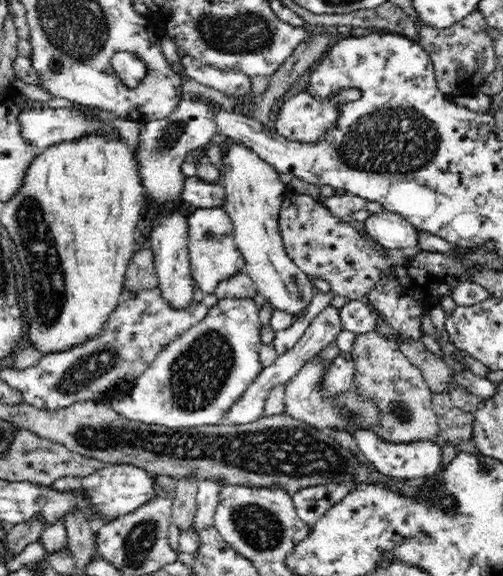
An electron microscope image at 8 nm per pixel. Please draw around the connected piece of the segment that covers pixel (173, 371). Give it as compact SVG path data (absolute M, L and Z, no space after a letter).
M221 299L218 300L212 308L206 319L199 325L191 328L188 332L179 335L175 340L172 340L166 347L159 352L155 360L146 368L141 376L138 376L134 382L134 387L129 395L124 399L114 397L111 400L111 408L116 414L123 415L123 418L145 424L160 424L167 428L193 428L215 426L223 424L227 412L241 400L246 388L258 378L259 373L263 370L261 360L259 360L259 351L262 345L260 340L260 331L262 330L261 322L259 321L259 308L253 299Z

